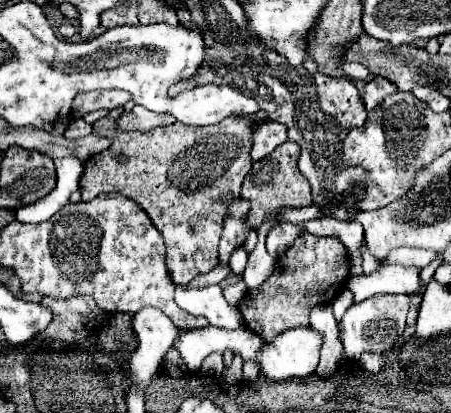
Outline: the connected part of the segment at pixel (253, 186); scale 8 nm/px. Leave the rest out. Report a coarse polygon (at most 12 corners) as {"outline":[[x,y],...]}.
{"outline":[[287,140],[253,162],[241,186],[247,224],[283,206],[313,202],[299,172],[299,146]]}

